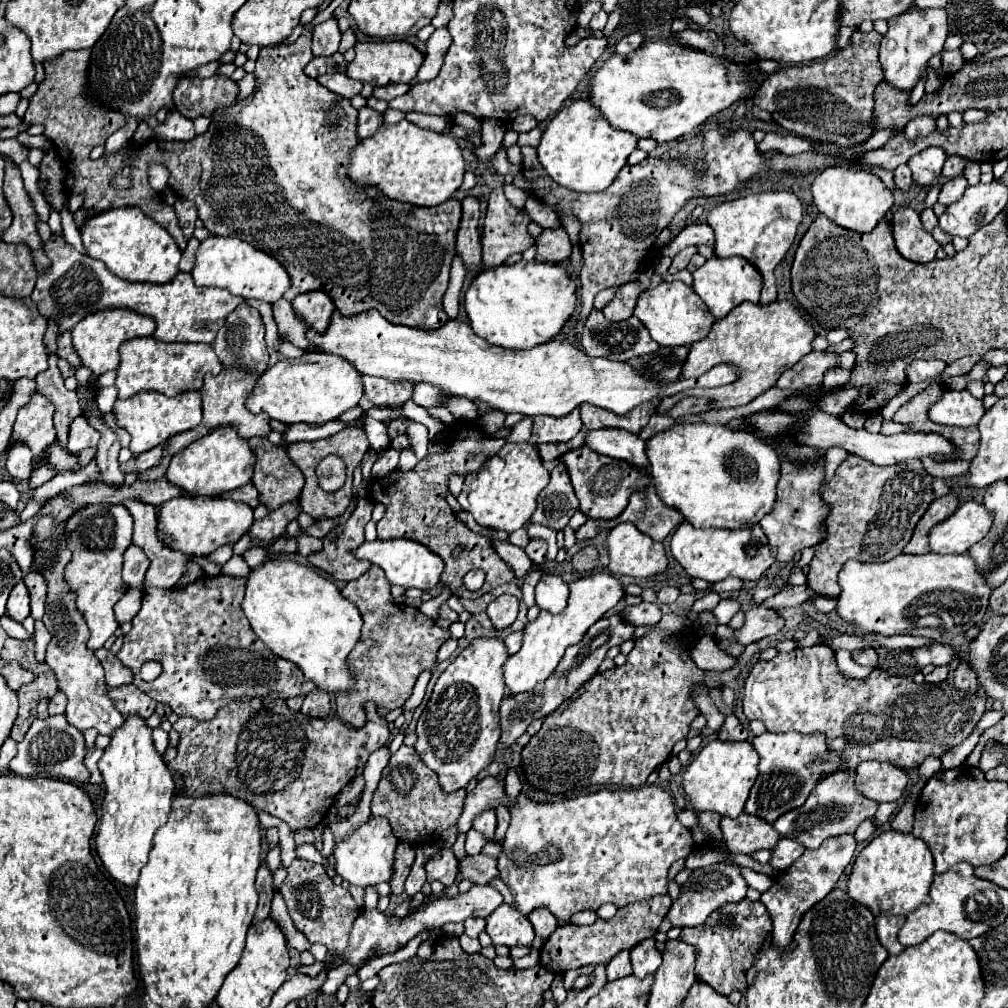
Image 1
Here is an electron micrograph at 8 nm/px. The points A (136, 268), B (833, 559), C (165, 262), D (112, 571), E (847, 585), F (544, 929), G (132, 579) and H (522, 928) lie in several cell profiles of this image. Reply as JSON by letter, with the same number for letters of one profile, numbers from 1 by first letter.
{"A":1,"B":2,"C":1,"D":3,"E":4,"F":5,"G":6,"H":7}

